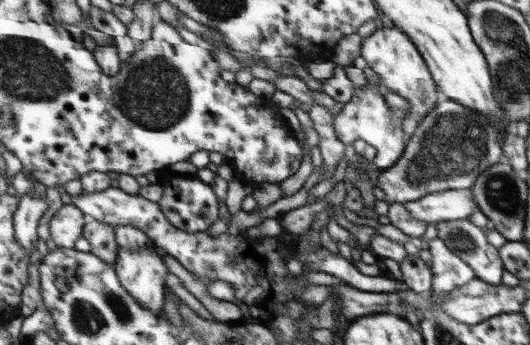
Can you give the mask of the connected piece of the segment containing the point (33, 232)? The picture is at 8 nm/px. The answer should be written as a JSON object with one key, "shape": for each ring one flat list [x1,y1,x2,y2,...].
{"shape":[[29,193,22,196,21,207,16,213,16,236,26,251,35,253,39,249,39,225,43,215,50,210,46,197,34,197]]}

